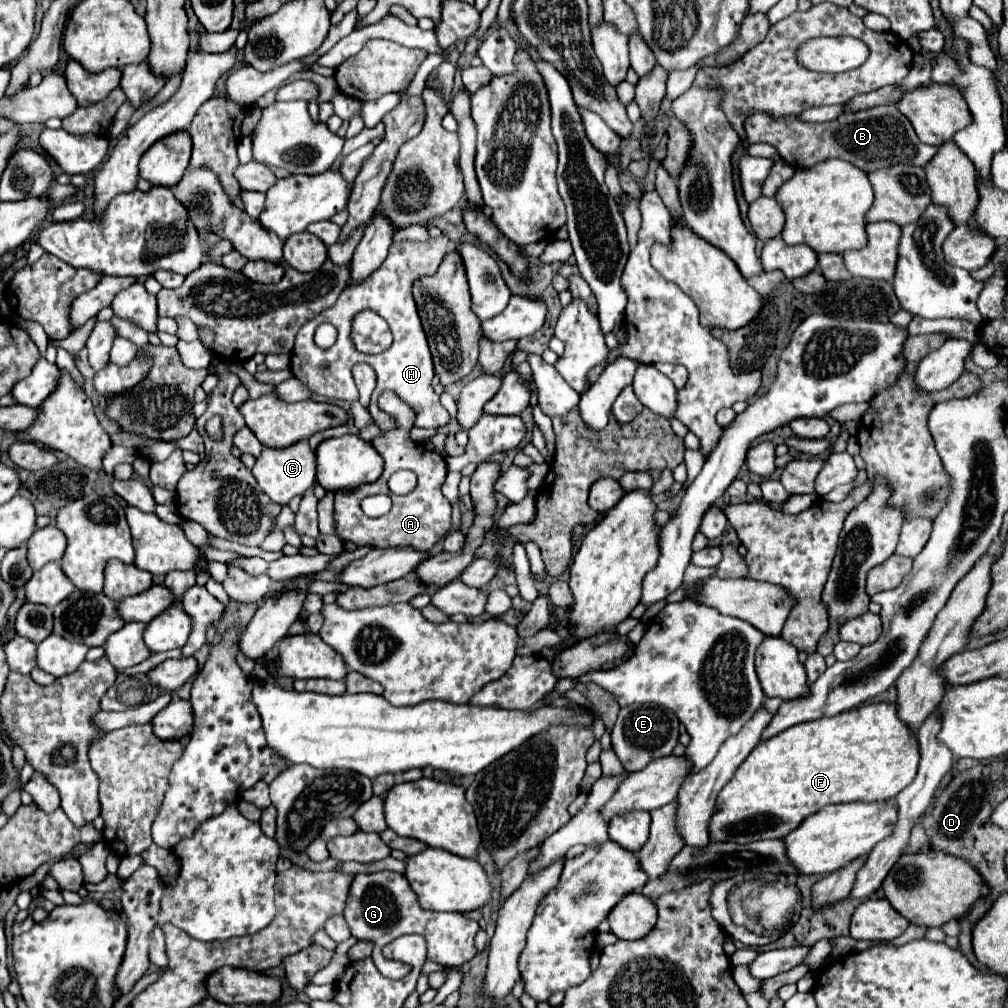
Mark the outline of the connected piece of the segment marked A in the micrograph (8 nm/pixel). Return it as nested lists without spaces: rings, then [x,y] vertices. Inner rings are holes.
[[[384,390],[378,398],[378,406],[396,416],[396,420],[400,422],[398,430],[392,432],[384,432],[384,436],[376,438],[372,444],[378,450],[378,454],[384,458],[384,472],[382,476],[368,486],[360,486],[360,490],[354,490],[352,494],[336,494],[336,502],[334,502],[334,516],[336,516],[336,526],[338,526],[338,536],[342,540],[350,540],[356,546],[372,546],[372,548],[414,548],[414,550],[422,550],[422,552],[430,552],[432,548],[438,546],[438,542],[450,532],[452,528],[452,506],[450,502],[442,496],[440,486],[446,478],[446,462],[438,452],[428,450],[424,444],[412,442],[408,438],[410,428],[414,426],[416,420],[416,412],[412,410],[410,404],[406,404],[398,394]],[[392,466],[404,466],[412,472],[416,472],[418,476],[418,486],[406,494],[406,496],[398,496],[392,494],[388,488],[388,478],[400,470],[400,468],[392,468]],[[372,494],[386,494],[392,498],[392,510],[382,516],[382,518],[368,518],[362,510],[360,510],[360,502],[366,496]]]

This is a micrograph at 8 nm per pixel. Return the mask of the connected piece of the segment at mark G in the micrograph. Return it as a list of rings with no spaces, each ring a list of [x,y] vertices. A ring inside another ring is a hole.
[[[374,872],[374,874],[356,874],[350,884],[350,894],[344,908],[344,918],[352,930],[352,936],[358,940],[370,940],[374,942],[372,958],[376,962],[376,968],[392,978],[400,980],[410,972],[408,964],[398,964],[396,960],[386,960],[382,956],[382,948],[392,942],[398,936],[404,934],[424,934],[428,942],[428,960],[440,962],[446,968],[460,966],[476,956],[474,936],[480,930],[476,920],[470,920],[462,914],[448,914],[448,912],[428,912],[420,910],[416,902],[416,894],[412,894],[412,888],[408,886],[408,880],[404,874],[398,872]]]

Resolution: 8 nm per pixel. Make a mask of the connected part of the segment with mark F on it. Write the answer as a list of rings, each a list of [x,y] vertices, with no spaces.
[[[864,704],[832,718],[802,722],[774,738],[762,740],[738,766],[736,776],[732,776],[716,798],[716,808],[708,824],[710,840],[748,844],[764,838],[784,838],[784,834],[796,830],[804,818],[816,814],[826,804],[892,800],[916,778],[918,758],[918,744],[912,746],[912,742],[908,742],[908,730],[904,730],[904,722],[896,718],[894,704]]]

